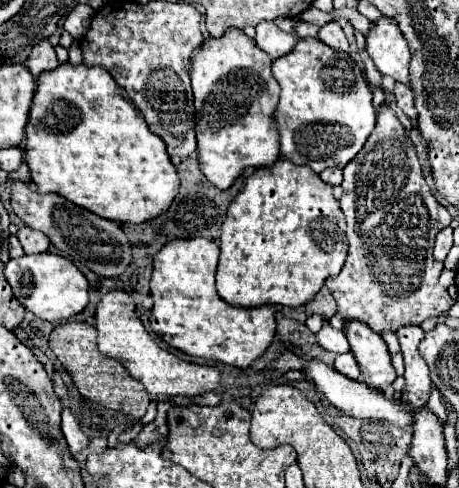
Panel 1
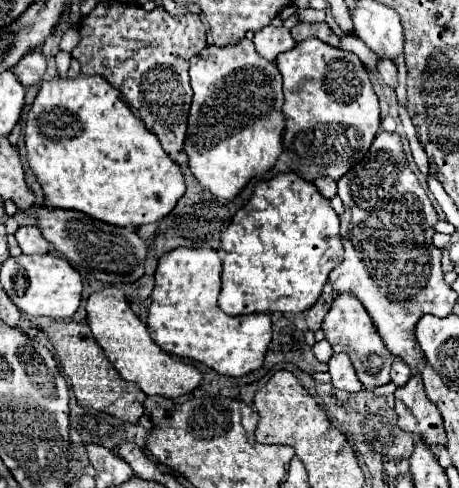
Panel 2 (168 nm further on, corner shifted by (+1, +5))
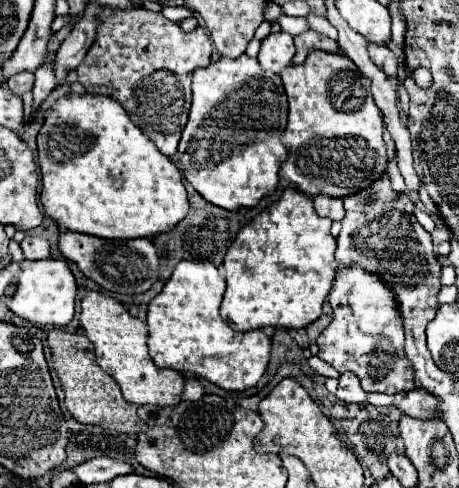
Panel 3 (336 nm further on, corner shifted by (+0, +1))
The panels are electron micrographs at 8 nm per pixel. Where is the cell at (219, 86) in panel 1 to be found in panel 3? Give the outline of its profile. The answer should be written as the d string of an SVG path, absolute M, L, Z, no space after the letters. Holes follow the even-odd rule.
M247 54L231 60L219 58L193 74L193 104L189 122L181 134L179 154L181 170L187 182L211 204L225 210L239 206L253 208L265 194L273 192L279 182L279 166L287 158L287 148L281 144L281 132L287 124L287 96L279 74L263 74L257 58Z

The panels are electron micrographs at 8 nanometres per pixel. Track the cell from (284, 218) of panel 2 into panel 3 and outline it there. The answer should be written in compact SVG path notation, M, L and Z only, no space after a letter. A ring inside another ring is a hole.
M285 188L277 202L271 202L237 232L237 238L223 258L227 290L221 302L221 316L233 330L247 332L263 326L305 328L321 316L321 306L339 270L335 262L337 240L331 234L331 220L317 216L311 202L313 200L307 198L301 190Z

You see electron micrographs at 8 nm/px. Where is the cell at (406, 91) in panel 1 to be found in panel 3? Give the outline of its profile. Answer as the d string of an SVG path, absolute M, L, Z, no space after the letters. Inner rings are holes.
M369 44L369 56L371 56L371 60L373 60L389 78L395 78L395 76L397 76L397 58L395 58L395 54L393 54L387 46Z

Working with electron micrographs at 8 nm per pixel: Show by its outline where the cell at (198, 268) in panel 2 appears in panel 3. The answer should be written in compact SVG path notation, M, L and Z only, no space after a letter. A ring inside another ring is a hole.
M179 262L163 290L149 302L149 354L161 368L193 372L225 390L245 390L255 386L263 376L269 364L271 340L261 328L251 332L231 330L219 314L223 292L225 278L213 262Z

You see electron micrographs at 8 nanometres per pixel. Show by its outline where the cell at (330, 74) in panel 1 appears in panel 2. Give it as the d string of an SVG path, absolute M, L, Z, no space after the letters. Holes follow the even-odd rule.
M306 38L296 44L286 54L280 54L276 66L284 78L284 116L286 126L282 134L284 154L282 162L286 170L300 174L306 182L314 182L320 176L336 176L342 178L348 170L352 170L360 160L366 158L372 140L380 132L380 108L378 96L372 90L368 70L360 62L360 58L352 52L344 52L340 48L332 48L318 38Z

